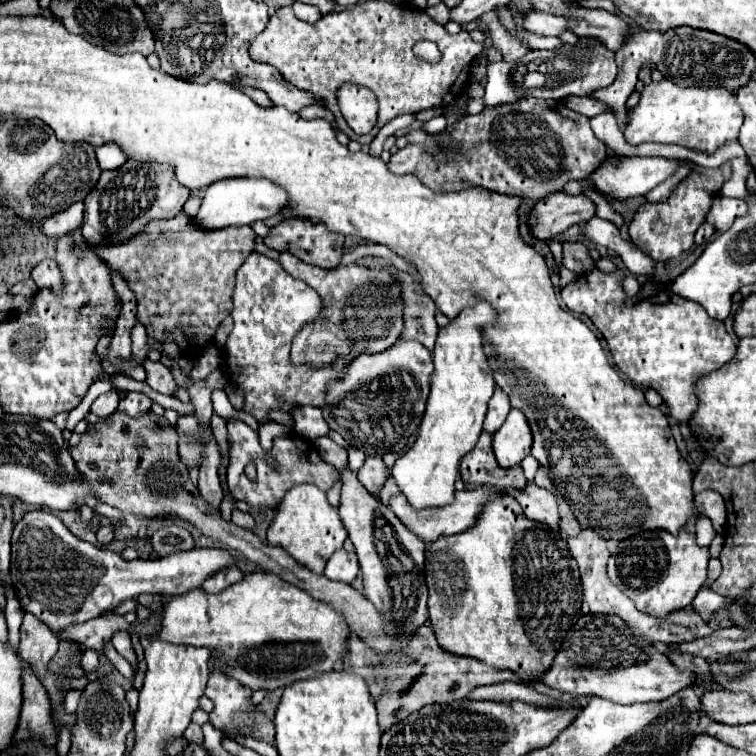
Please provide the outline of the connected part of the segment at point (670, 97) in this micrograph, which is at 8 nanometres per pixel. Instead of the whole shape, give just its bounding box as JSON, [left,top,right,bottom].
[624,79,742,155]

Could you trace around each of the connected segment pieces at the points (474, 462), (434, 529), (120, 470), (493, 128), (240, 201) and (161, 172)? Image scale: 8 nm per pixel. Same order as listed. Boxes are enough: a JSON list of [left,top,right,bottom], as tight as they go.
[[460,431,526,489],[388,489,484,543],[70,411,392,651],[388,97,606,201],[194,177,288,231],[82,161,190,249]]

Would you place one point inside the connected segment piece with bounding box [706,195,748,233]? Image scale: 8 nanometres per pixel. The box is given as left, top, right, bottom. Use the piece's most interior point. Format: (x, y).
(724, 211)

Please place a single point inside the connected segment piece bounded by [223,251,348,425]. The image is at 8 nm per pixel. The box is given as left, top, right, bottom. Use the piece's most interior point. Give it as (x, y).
(270, 306)

